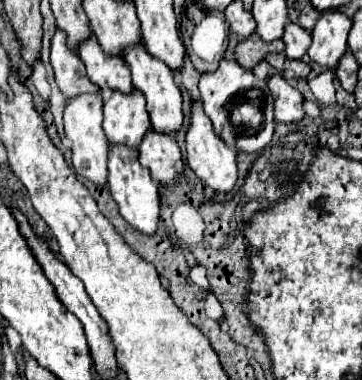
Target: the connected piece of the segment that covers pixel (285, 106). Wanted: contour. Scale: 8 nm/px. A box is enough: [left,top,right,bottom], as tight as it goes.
[267,73,305,123]

